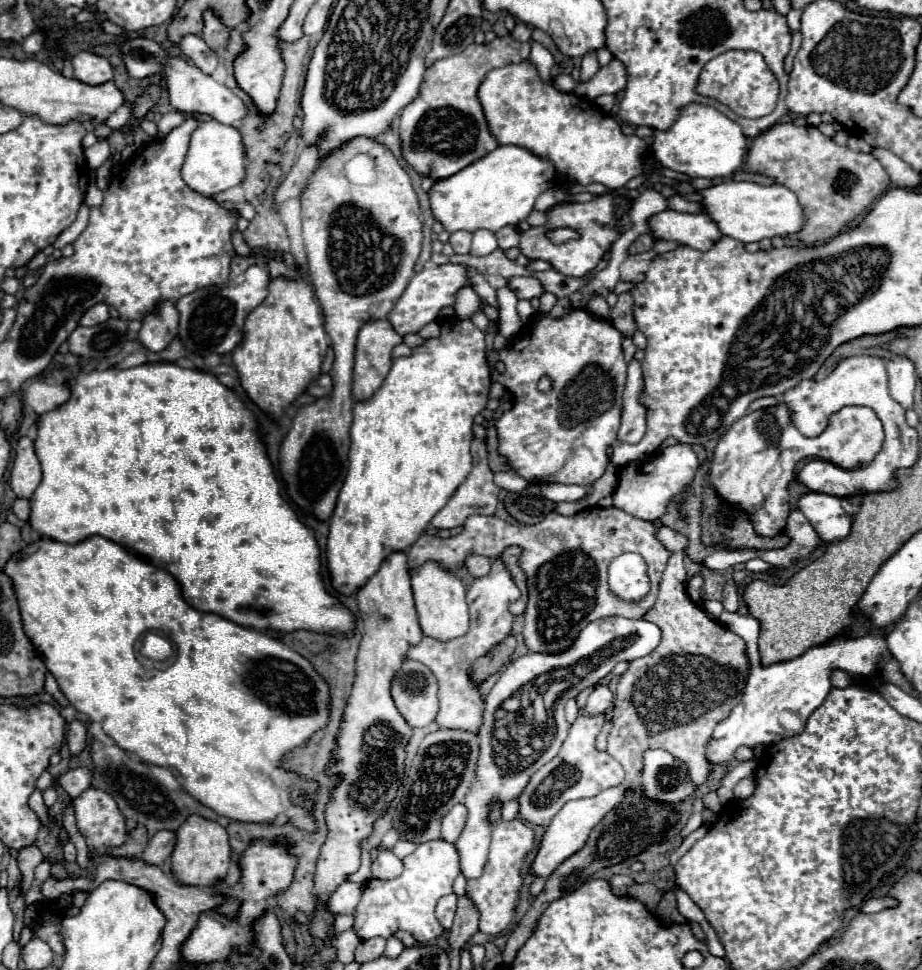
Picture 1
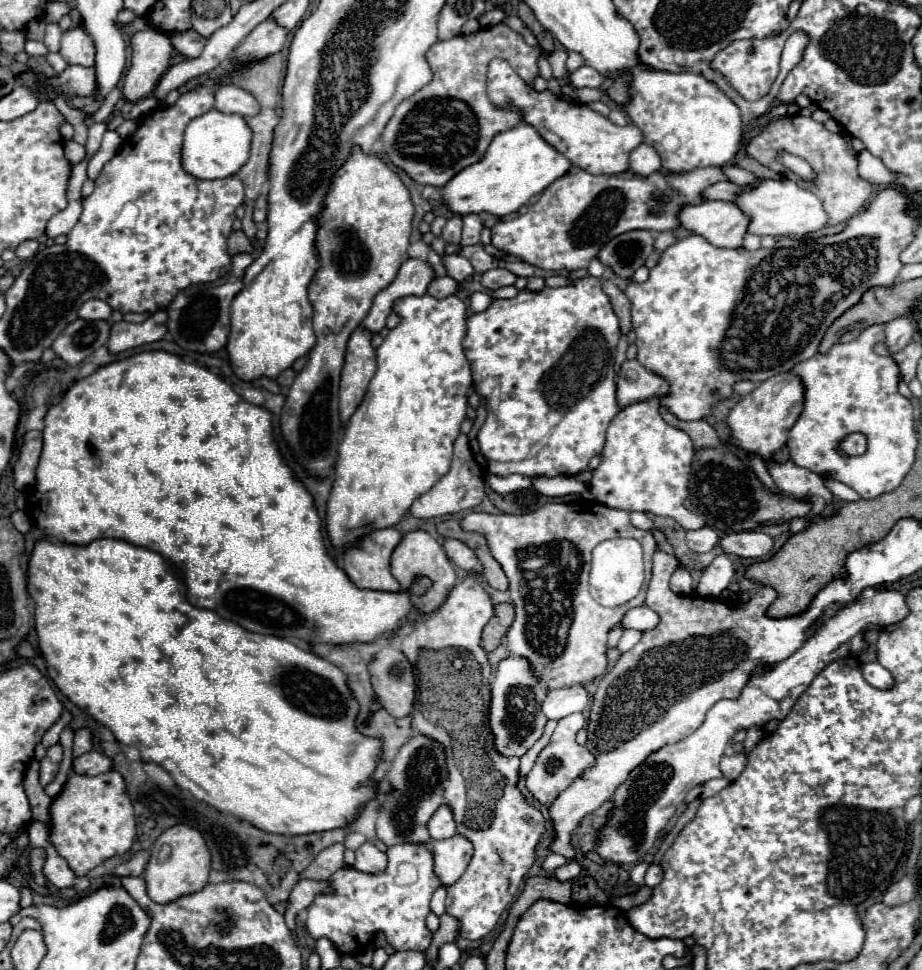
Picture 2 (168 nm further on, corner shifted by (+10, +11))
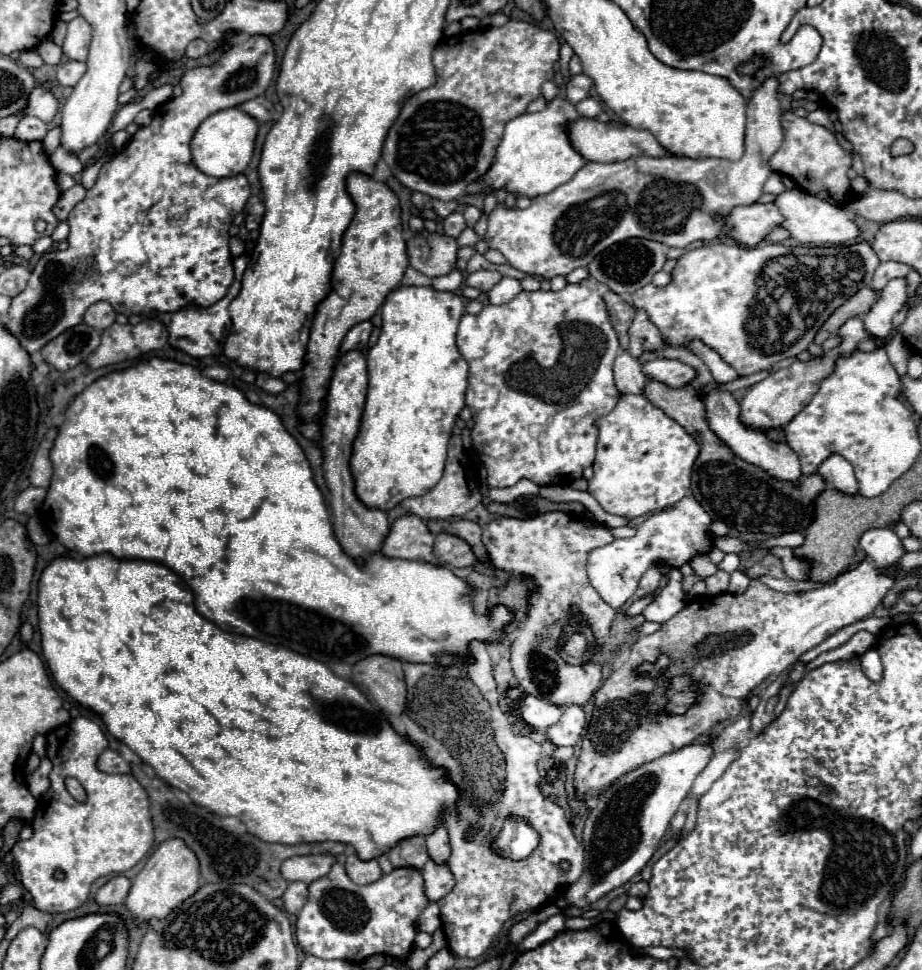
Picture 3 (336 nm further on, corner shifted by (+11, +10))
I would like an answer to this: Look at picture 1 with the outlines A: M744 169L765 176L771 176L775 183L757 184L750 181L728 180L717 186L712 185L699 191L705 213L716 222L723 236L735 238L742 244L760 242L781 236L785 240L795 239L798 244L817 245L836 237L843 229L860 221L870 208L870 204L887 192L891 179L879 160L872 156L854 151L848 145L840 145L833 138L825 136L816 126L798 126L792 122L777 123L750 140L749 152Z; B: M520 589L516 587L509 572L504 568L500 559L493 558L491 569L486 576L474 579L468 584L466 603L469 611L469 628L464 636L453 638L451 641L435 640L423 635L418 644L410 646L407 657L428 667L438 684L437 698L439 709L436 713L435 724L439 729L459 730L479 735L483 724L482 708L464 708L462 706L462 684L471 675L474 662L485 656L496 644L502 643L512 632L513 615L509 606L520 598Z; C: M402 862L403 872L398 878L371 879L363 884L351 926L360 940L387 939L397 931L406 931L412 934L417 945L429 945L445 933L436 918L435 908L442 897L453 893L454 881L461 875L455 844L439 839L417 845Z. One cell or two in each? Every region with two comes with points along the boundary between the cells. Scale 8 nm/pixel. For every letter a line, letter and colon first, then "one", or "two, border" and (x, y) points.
A: two, border (775, 183), (785, 185), (797, 197), (802, 206), (805, 223), (795, 238)
B: one
C: one

